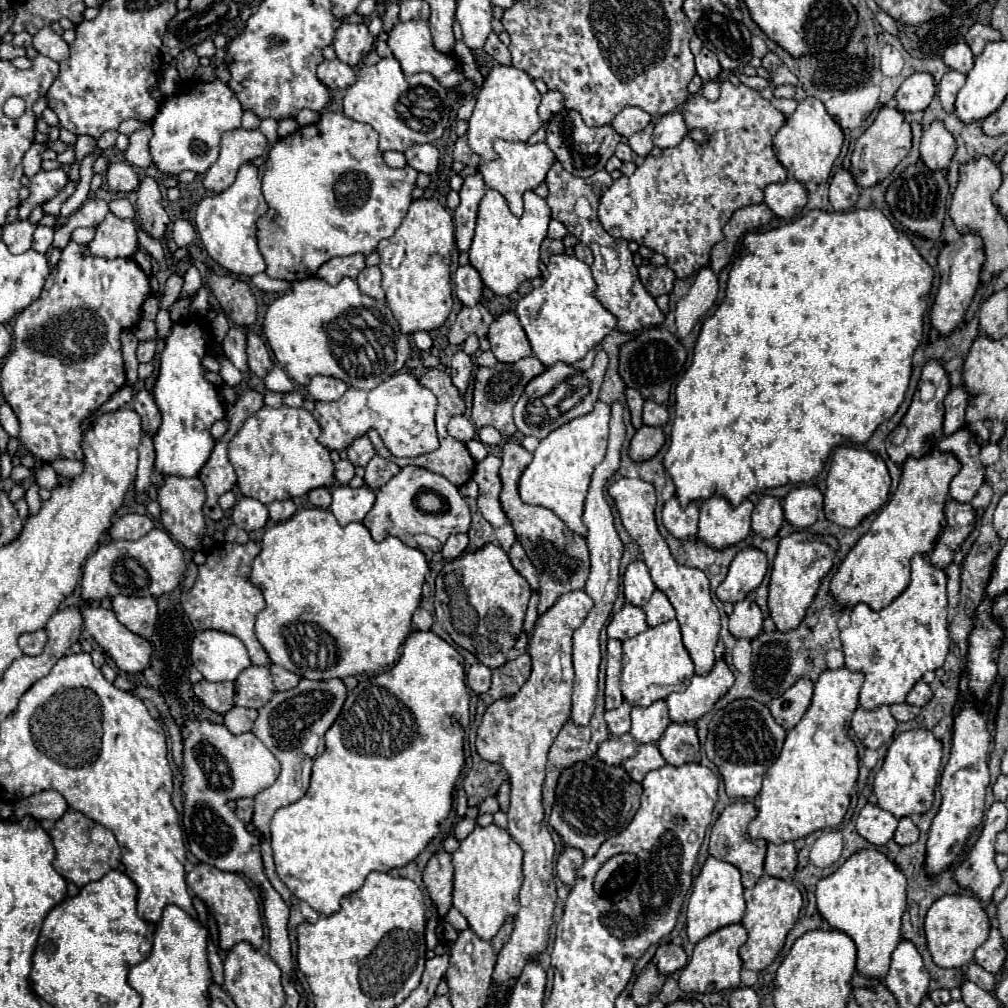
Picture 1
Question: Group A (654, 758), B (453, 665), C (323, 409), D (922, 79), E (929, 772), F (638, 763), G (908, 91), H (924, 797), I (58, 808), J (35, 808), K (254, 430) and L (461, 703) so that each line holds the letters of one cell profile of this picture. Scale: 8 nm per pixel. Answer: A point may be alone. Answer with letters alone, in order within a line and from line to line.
A F
B L
C
D G
E H
I J
K

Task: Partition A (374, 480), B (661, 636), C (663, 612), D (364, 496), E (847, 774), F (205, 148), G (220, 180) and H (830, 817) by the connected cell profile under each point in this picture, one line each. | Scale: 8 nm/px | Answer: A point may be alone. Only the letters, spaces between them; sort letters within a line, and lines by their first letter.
A
B
C
D
E H
F
G

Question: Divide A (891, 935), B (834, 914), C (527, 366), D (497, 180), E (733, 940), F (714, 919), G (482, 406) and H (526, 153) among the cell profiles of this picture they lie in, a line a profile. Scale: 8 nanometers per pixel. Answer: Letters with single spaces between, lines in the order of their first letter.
A B
C G
D H
E
F

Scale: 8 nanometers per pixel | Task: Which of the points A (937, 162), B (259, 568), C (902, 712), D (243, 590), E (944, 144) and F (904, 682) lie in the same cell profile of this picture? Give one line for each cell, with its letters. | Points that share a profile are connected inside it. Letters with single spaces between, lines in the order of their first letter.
A E
B
C
D
F

